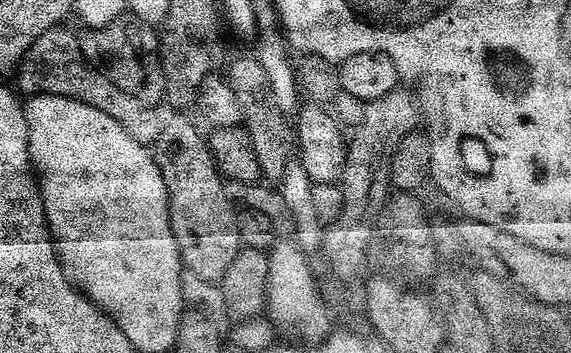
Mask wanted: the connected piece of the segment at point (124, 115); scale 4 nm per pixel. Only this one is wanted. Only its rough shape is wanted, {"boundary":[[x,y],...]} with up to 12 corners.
{"boundary":[[67,28],[19,63],[27,96],[80,102],[154,147],[156,107],[121,92],[79,53]]}

